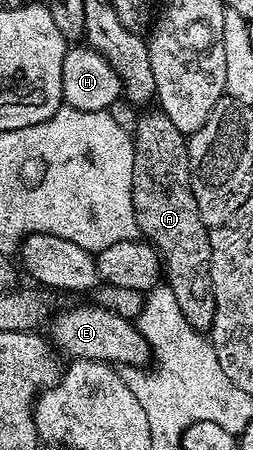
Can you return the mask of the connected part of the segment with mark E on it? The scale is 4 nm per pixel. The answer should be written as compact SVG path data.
M94 304L71 306L68 310L60 309L49 323L50 341L56 351L68 359L93 360L124 366L146 367L152 361L151 345L141 336L138 325L130 318L122 318L105 308Z

